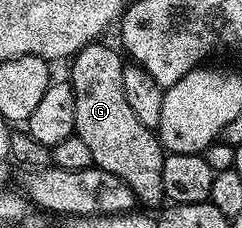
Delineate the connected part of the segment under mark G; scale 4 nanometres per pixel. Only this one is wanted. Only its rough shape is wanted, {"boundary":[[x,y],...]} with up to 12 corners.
{"boundary":[[105,41],[72,56],[75,133],[94,167],[160,208],[166,152]]}

